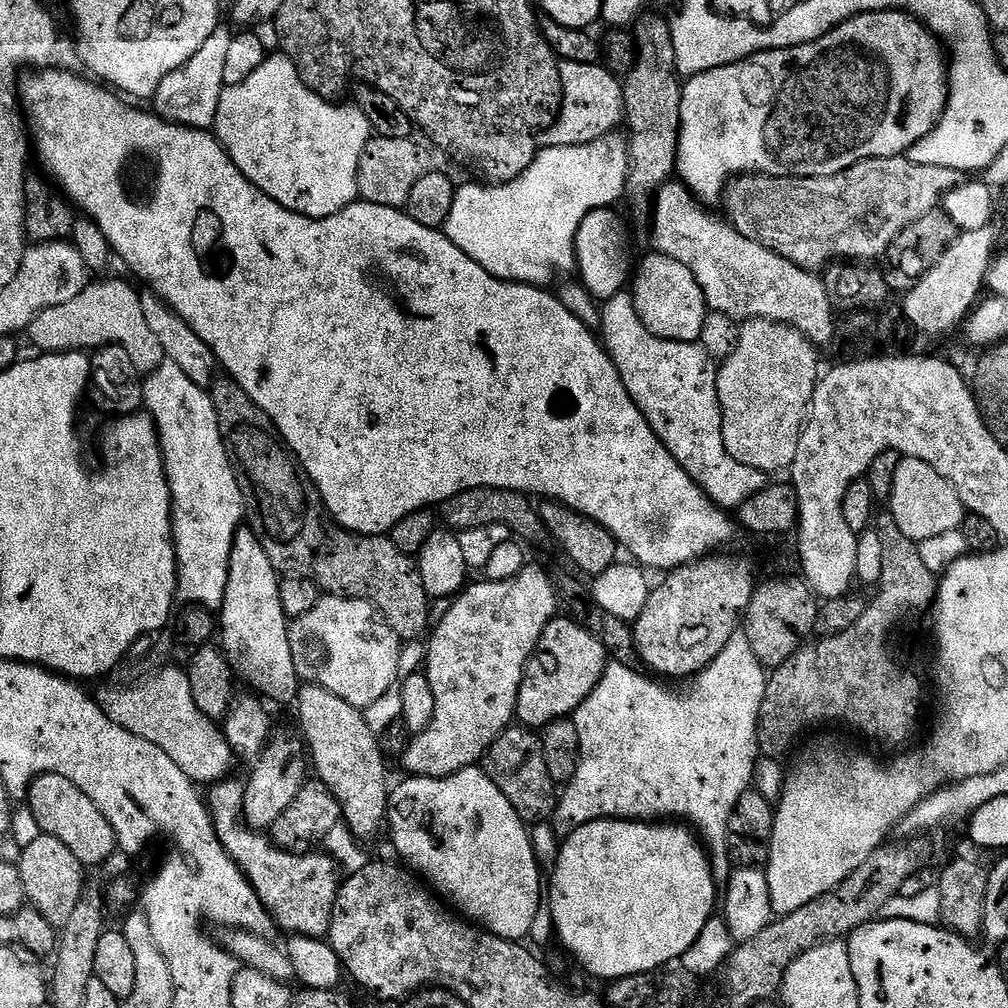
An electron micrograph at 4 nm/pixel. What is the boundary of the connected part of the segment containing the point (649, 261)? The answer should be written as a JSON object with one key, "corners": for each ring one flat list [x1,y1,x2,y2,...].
{"corners":[[651,255,641,264,639,261,638,271,634,276,636,309,646,330,650,330,650,334,663,340,677,340,683,344,699,341,702,334,702,322,710,311,708,304,704,301,702,286,698,286,694,274,690,274,690,270,682,266,682,262,669,256]]}

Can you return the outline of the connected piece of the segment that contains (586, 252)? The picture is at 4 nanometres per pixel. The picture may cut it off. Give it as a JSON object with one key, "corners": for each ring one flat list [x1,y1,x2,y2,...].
{"corners":[[599,208,582,218,582,226,578,226,576,235,576,268,580,272,579,283,597,302,609,300,625,291,624,283,627,280,629,283,634,272,634,260,632,264,632,252,628,249,628,228,616,210]]}

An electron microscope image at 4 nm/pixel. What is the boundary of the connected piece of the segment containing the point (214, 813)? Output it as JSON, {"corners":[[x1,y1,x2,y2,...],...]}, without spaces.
{"corners":[[232,779,215,783,206,792,208,813,221,847,244,872,279,931,281,928,292,936,327,937,332,907,342,883,335,859,316,850,307,854,287,852,273,844,267,835,249,828,244,823,244,784]]}

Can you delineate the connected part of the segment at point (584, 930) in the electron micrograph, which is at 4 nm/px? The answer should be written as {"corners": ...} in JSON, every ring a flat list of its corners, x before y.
{"corners":[[595,820,583,824,569,836,563,837,559,845,559,856,554,861,552,880,548,884,549,907,552,908,555,935,560,936,562,943,568,947,568,952,589,972,603,982,621,980,623,976,639,976,655,973,655,968,668,964,672,956,683,958,686,950,694,946,694,938,702,934,702,926,713,919,718,908,718,885,712,877,712,862,705,845,698,839,697,833,691,827,681,826,676,822,641,822,639,820]]}

